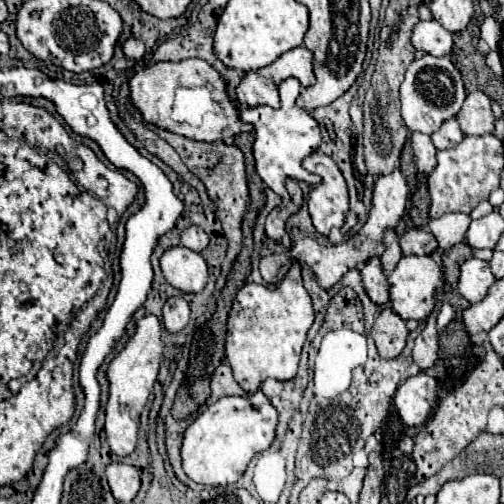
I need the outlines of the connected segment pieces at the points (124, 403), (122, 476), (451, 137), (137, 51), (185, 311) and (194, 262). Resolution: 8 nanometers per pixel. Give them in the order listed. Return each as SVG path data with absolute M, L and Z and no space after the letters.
M146 315L142 321L138 321L136 335L126 345L124 351L120 351L110 367L108 367L108 381L110 381L110 397L106 405L106 437L110 443L112 453L120 457L128 457L134 453L138 445L138 427L140 427L140 415L144 411L144 405L148 401L148 395L154 389L154 381L160 369L160 357L162 357L162 341L160 341L160 321L154 315Z
M112 463L106 467L106 477L116 501L130 503L136 497L140 489L140 475L132 465Z
M448 119L434 135L432 135L432 143L436 149L450 149L456 147L460 141L464 139L462 129L458 127L456 119Z
M132 37L132 39L128 39L128 41L124 43L124 47L122 47L122 49L124 49L124 55L126 55L126 57L136 59L136 61L138 61L138 59L142 59L142 57L144 57L144 53L146 53L144 43L142 43L142 41L138 41L138 39L134 39L134 37Z
M170 297L162 311L164 311L164 317L162 317L164 329L168 333L182 331L190 319L190 305L182 297Z
M186 247L168 249L162 259L162 273L166 281L180 293L200 293L208 283L208 267L200 253Z

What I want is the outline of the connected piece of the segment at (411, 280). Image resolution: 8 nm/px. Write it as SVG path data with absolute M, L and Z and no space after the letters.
M424 255L424 257L402 257L396 265L396 269L392 271L392 275L388 277L388 281L392 283L390 289L390 303L392 309L406 321L406 319L416 319L416 321L424 321L428 319L428 315L434 309L434 295L438 289L446 287L446 279L444 279L444 269L442 263L438 263L432 255Z

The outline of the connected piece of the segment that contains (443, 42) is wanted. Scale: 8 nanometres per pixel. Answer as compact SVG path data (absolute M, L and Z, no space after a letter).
M420 21L412 33L412 45L434 57L446 57L454 51L454 35L438 21Z

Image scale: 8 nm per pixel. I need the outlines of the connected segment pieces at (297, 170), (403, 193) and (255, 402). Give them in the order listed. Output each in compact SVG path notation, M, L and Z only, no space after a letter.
M290 77L290 79L286 79L280 85L280 99L282 99L282 107L280 109L258 105L258 107L244 109L240 113L240 119L244 123L254 125L254 129L256 129L254 159L256 159L256 171L258 171L258 175L284 201L290 199L290 195L288 195L288 191L284 187L286 179L304 181L308 185L318 185L318 181L320 181L318 175L312 175L312 173L308 173L302 167L302 161L308 155L312 155L314 151L318 151L318 147L322 145L322 135L320 135L320 125L316 123L316 119L308 111L304 111L302 107L296 105L300 89L302 87L298 83L298 79Z
M396 167L390 175L380 175L376 185L374 185L370 217L364 223L364 227L352 239L348 239L342 245L326 245L324 247L318 241L314 241L312 237L304 235L300 229L294 229L294 247L292 247L294 259L298 259L300 263L308 265L314 271L320 287L324 287L326 291L332 289L342 279L342 275L346 275L346 271L350 271L354 267L360 267L362 263L366 263L366 259L380 257L384 253L384 249L386 249L384 247L384 233L398 225L398 221L402 219L402 215L406 211L408 197L410 197L410 189L408 189L406 177L402 175L400 167Z
M262 391L248 397L222 397L214 405L206 407L186 429L182 443L182 467L186 475L200 485L236 483L244 475L250 459L272 445L276 425L278 411Z

